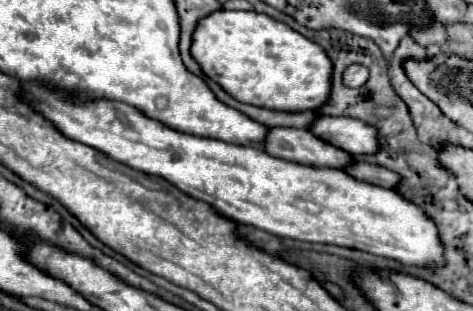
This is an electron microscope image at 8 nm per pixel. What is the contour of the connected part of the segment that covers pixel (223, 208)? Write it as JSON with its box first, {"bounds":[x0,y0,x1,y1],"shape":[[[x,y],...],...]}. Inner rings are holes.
{"bounds":[23,82,445,272],"shape":[[[29,82],[23,86],[25,90],[29,90],[29,94],[33,94],[33,98],[41,98],[41,102],[49,106],[49,114],[45,114],[45,118],[53,118],[53,122],[57,122],[57,126],[61,126],[61,130],[65,130],[69,138],[77,138],[77,142],[85,142],[97,150],[103,150],[113,160],[125,162],[135,170],[145,170],[147,174],[169,178],[169,182],[173,182],[181,192],[209,202],[221,216],[231,218],[239,224],[249,224],[281,238],[355,248],[397,260],[403,266],[417,266],[431,272],[445,266],[445,244],[441,240],[437,224],[425,214],[423,208],[419,208],[411,200],[405,200],[397,190],[381,190],[377,186],[369,186],[369,182],[361,182],[351,174],[339,170],[313,170],[313,166],[293,166],[293,162],[273,158],[255,148],[241,148],[221,140],[183,134],[163,126],[157,120],[145,118],[141,112],[123,102],[81,102],[69,100],[63,94],[51,92],[39,84]]]}

